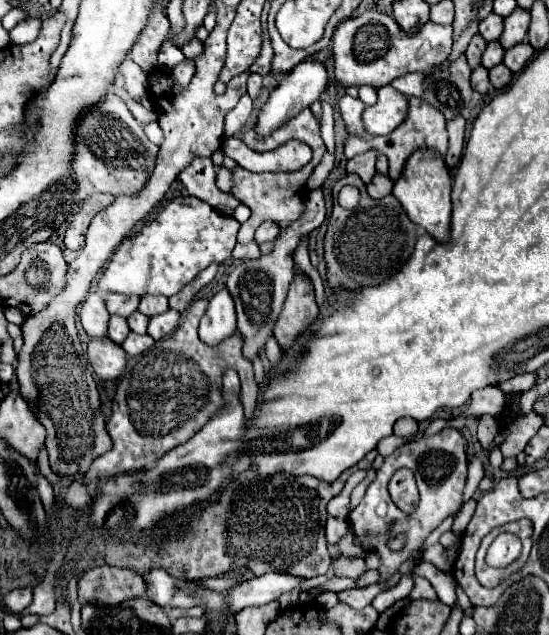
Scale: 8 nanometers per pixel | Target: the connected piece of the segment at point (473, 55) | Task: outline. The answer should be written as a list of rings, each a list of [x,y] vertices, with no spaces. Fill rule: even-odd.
[[[473,35],[471,43],[467,45],[467,51],[465,51],[465,57],[467,57],[471,69],[475,69],[475,67],[481,63],[481,55],[483,55],[483,51],[485,51],[485,45],[487,45],[485,39],[481,39],[479,35]]]

